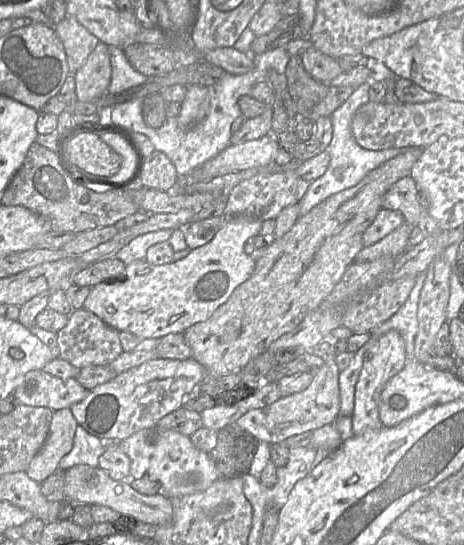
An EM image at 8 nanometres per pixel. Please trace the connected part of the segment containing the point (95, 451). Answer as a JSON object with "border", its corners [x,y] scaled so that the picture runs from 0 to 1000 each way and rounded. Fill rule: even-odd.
{"border":[[[168,778],[153,828],[127,850],[129,862],[144,862],[168,851],[213,857],[213,839],[228,824],[228,811],[188,793]]]}

